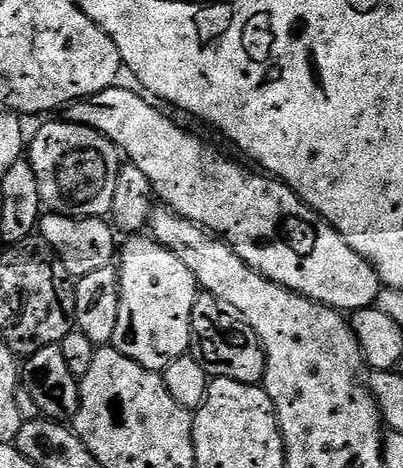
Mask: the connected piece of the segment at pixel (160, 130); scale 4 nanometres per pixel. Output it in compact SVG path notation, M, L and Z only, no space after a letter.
M114 84L89 98L80 98L67 108L68 121L100 132L132 165L139 168L139 172L143 172L143 176L147 176L147 180L153 183L154 195L160 201L162 198L165 201L162 203L168 209L228 244L249 267L267 280L293 290L296 294L302 294L312 302L321 302L342 312L365 310L376 303L383 287L375 268L367 259L359 256L359 252L355 252L355 248L351 248L351 244L347 244L347 240L343 240L343 236L339 236L339 232L335 232L331 224L327 224L309 205L301 201L301 197L291 187L261 172L248 174L243 167L236 166L219 151L176 130L152 106L154 103L148 97L133 90L124 90L121 84Z

